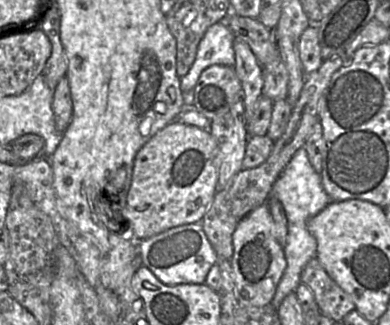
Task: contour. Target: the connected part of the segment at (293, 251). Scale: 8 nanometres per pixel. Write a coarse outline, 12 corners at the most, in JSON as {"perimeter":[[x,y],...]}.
{"perimeter":[[304,147],[273,184],[287,218],[277,309],[316,256],[307,222],[330,202]]}

